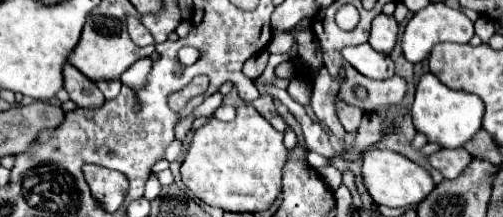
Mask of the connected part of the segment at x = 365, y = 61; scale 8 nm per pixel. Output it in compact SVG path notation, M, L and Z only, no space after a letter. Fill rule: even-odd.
M363 43L359 47L345 47L341 49L341 55L349 65L353 65L359 73L369 79L389 79L395 75L395 65L391 57L375 51L369 43Z

